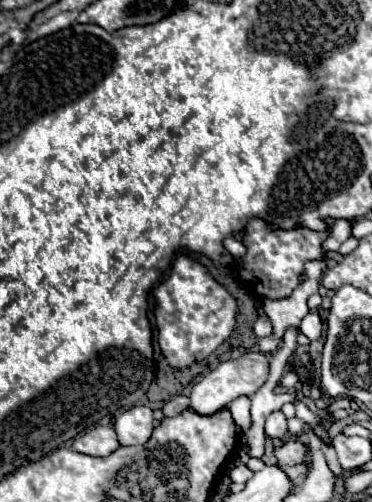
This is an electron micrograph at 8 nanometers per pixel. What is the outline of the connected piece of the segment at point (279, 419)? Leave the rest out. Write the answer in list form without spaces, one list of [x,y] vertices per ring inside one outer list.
[[[281,410],[273,412],[267,416],[267,422],[265,422],[265,434],[271,436],[273,440],[281,440],[287,436],[287,418],[283,416]]]

